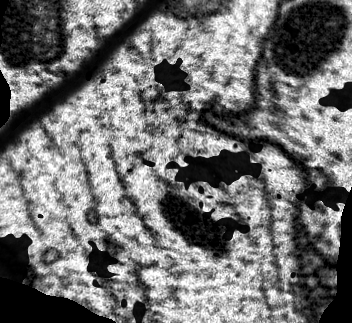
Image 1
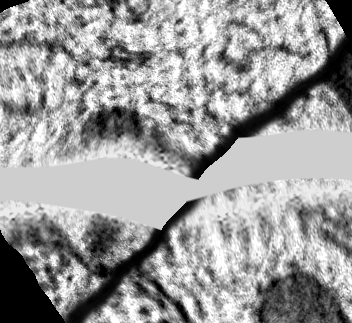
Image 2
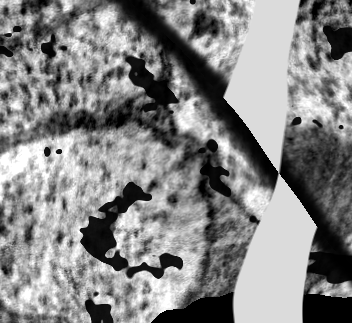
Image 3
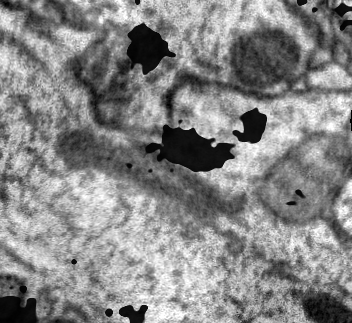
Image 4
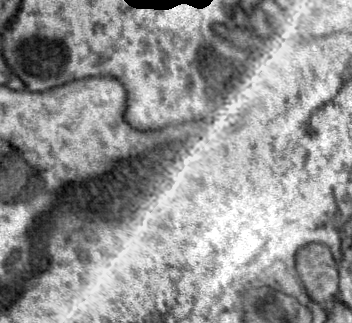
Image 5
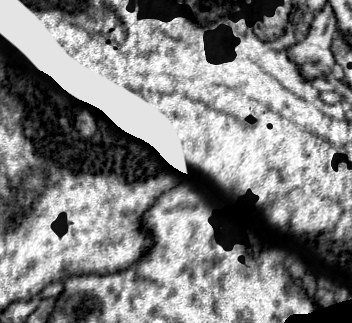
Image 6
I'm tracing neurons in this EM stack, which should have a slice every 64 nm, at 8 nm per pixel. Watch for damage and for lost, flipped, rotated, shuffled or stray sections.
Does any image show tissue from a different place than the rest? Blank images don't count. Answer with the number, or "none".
3

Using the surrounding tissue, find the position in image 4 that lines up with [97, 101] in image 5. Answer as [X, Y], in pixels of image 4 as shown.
[206, 109]

